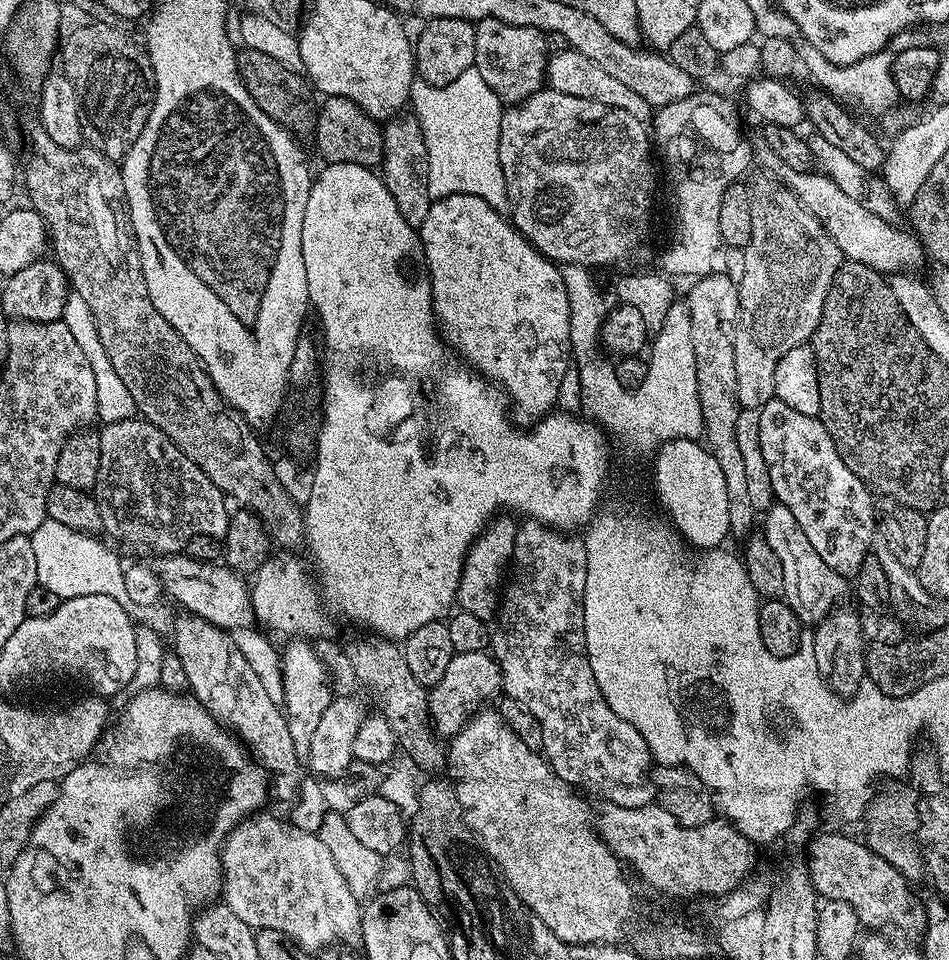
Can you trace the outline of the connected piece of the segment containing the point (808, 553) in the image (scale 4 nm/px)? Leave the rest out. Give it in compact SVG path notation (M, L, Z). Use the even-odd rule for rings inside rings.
M773 503L767 512L763 513L762 524L763 536L770 544L770 549L778 556L778 562L782 564L782 577L784 585L783 600L794 610L794 614L800 619L801 625L815 626L820 620L832 611L834 605L844 596L845 577L840 576L810 546L810 538L802 531L802 526L794 519L794 514L786 510L786 506ZM836 600L836 601L835 601Z

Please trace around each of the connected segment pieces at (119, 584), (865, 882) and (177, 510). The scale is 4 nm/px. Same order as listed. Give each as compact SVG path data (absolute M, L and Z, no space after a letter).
M51 519L44 520L30 539L34 546L34 562L38 562L36 583L39 587L58 594L60 601L88 594L109 595L126 610L126 614L141 625L159 626L163 622L164 616L159 612L159 607L138 606L129 597L123 577L125 565L120 564L119 558L100 541L103 539L83 534Z
M828 832L825 836L817 835L807 849L806 867L812 876L812 885L824 900L837 900L854 906L861 925L872 930L884 930L889 924L908 936L919 937L928 927L929 913L924 913L920 900L914 893L908 892L910 882L886 858L878 858L868 849L868 845L859 839L851 840L848 836L839 836Z
M133 418L130 420L119 420L118 422L104 424L99 431L99 466L98 478L95 480L95 486L92 491L93 501L96 502L100 518L102 520L103 533L107 534L116 542L122 543L126 550L138 552L140 554L154 554L154 556L161 555L177 555L181 553L188 544L191 543L194 537L208 536L222 540L229 528L230 508L227 508L228 502L224 492L219 490L214 482L207 478L206 472L202 470L196 462L192 462L190 458L175 446L166 434L162 433L158 427L154 426L148 420L143 418Z

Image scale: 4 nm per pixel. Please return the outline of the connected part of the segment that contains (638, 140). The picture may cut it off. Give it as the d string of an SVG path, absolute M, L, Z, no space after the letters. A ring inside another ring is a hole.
M545 87L525 98L521 104L505 107L500 117L498 162L502 162L502 174L506 178L510 219L547 260L559 262L561 265L580 264L589 270L597 270L603 264L616 264L619 260L634 255L639 250L640 243L648 236L648 223L652 220L648 211L651 210L652 199L656 196L656 168L652 165L652 152L654 156L654 144L650 139L649 129L645 121L634 118L634 114L626 114L626 110L602 106L593 100L574 98L574 94L562 94Z

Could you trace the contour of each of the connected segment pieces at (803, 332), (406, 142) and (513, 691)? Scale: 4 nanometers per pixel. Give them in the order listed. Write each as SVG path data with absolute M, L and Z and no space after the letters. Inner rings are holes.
M768 178L765 184L760 184L754 188L754 200L750 210L750 242L742 250L742 260L744 265L740 268L740 276L738 275L738 302L740 303L740 316L736 319L736 333L734 334L734 374L736 375L736 400L740 403L741 409L754 408L759 409L766 402L770 402L774 398L774 370L777 362L782 358L782 354L786 354L786 350L794 350L794 346L799 344L807 344L811 341L813 334L816 332L818 322L822 318L822 306L826 294L830 290L830 282L834 278L834 274L838 270L838 266L842 263L842 257L838 246L831 240L825 232L824 228L816 219L814 214L810 214L804 209L804 205L800 203L800 199L795 194L785 188L783 184L775 179Z
M405 110L392 117L383 125L384 129L384 163L382 179L386 190L398 202L398 210L402 210L402 218L414 226L422 226L426 222L426 214L430 214L432 195L428 185L428 151L426 138L422 134L422 126L411 111Z
M529 519L517 527L516 545L510 564L510 579L503 589L502 599L498 605L498 615L495 617L494 627L490 632L490 652L500 668L503 695L522 701L530 710L530 714L534 714L534 718L538 718L538 722L542 726L542 742L544 743L542 755L554 770L554 774L581 793L589 792L592 796L601 796L599 798L601 801L627 808L641 808L653 803L654 800L650 775L654 761L646 746L646 738L642 738L642 734L638 734L638 730L634 730L634 726L630 726L630 722L626 722L626 718L618 718L618 714L614 714L614 710L610 710L606 698L602 698L602 690L598 690L598 682L594 682L594 670L590 670L590 662L584 645L584 591L586 590L587 553L583 539L579 535L565 535L565 533L550 528L546 524L539 524L537 520L533 519Z

